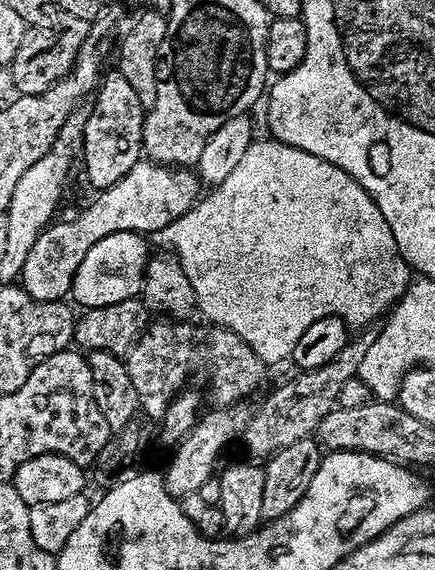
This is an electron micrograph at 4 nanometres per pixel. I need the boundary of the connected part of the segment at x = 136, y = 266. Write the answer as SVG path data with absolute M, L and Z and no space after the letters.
M138 231L104 234L103 239L85 253L85 261L81 261L75 274L70 298L76 299L83 309L136 298L143 289L143 274L147 271L149 258L147 243L143 239L146 238Z

